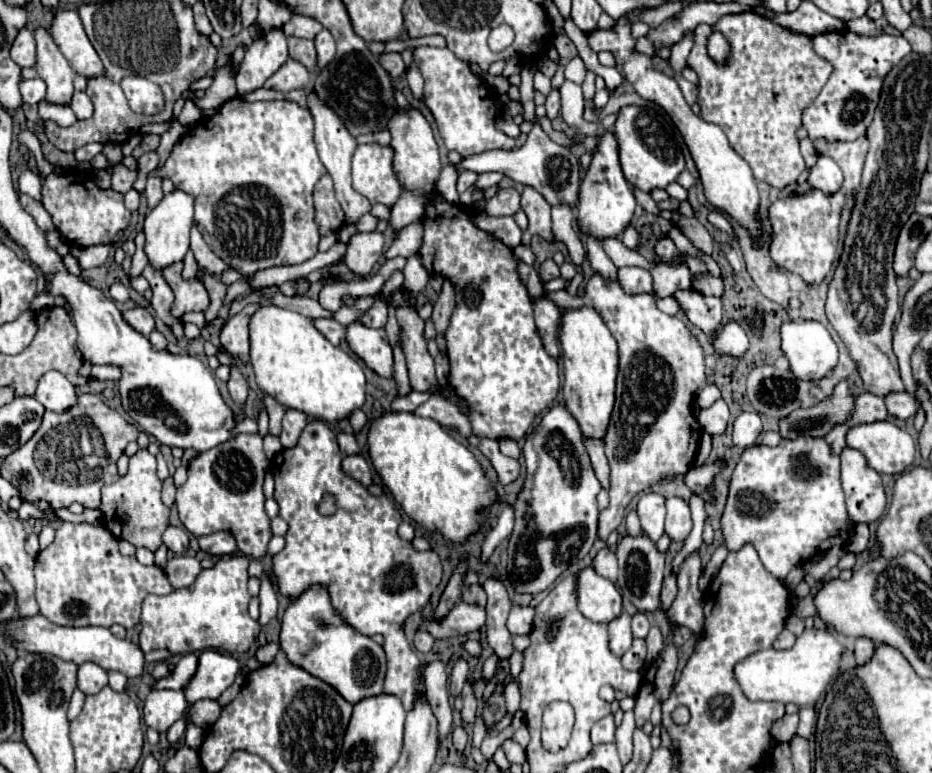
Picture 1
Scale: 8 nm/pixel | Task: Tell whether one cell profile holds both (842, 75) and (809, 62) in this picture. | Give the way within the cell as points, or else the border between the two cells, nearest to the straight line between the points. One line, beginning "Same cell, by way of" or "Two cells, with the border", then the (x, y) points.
Two cells, with the border (809, 105), (813, 102), (814, 97), (817, 97), (818, 93), (825, 87), (834, 70), (831, 62), (821, 58), (815, 52), (813, 37)

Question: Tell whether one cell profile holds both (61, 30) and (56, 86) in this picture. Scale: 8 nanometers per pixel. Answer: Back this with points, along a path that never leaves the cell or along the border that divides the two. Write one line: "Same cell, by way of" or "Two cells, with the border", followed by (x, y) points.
Two cells, with the border (48, 28), (57, 48), (69, 61), (70, 67), (76, 75)

